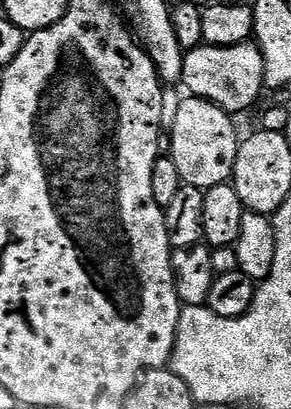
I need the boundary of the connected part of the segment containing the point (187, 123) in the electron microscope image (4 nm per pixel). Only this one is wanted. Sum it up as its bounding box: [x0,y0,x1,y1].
[170,97,241,189]

